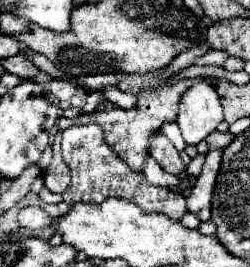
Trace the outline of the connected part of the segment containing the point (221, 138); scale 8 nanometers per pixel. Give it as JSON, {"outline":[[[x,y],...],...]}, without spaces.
{"outline":[[[214,132],[206,142],[208,142],[208,148],[214,150],[214,148],[226,148],[230,146],[230,140],[234,140],[234,134],[220,134],[220,132]]]}

